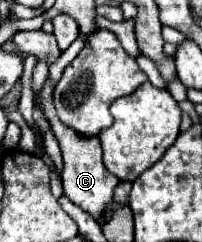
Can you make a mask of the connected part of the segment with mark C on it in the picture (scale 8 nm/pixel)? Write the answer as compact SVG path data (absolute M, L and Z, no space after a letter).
M47 81L43 95L37 99L37 105L41 107L43 115L49 119L49 123L55 131L55 137L61 145L61 151L63 151L63 163L65 163L65 169L61 175L63 191L75 205L83 207L97 223L105 223L107 207L113 201L113 191L119 185L119 179L113 173L107 173L107 169L103 165L103 149L101 149L101 143L97 137L91 137L91 141L83 141L83 137L75 137L75 133L71 133L71 129L67 129L67 125L63 125L59 121L59 117L55 117L55 107L51 105L51 93L53 93L53 87Z

